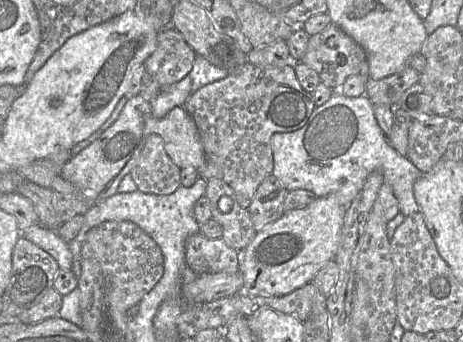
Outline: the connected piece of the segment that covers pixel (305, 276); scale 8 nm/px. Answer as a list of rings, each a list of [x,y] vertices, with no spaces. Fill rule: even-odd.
[[[333,194],[317,197],[309,205],[285,212],[281,218],[256,232],[251,243],[237,251],[239,272],[244,284],[236,295],[283,296],[311,282],[321,268],[330,260],[335,260],[346,210]]]

